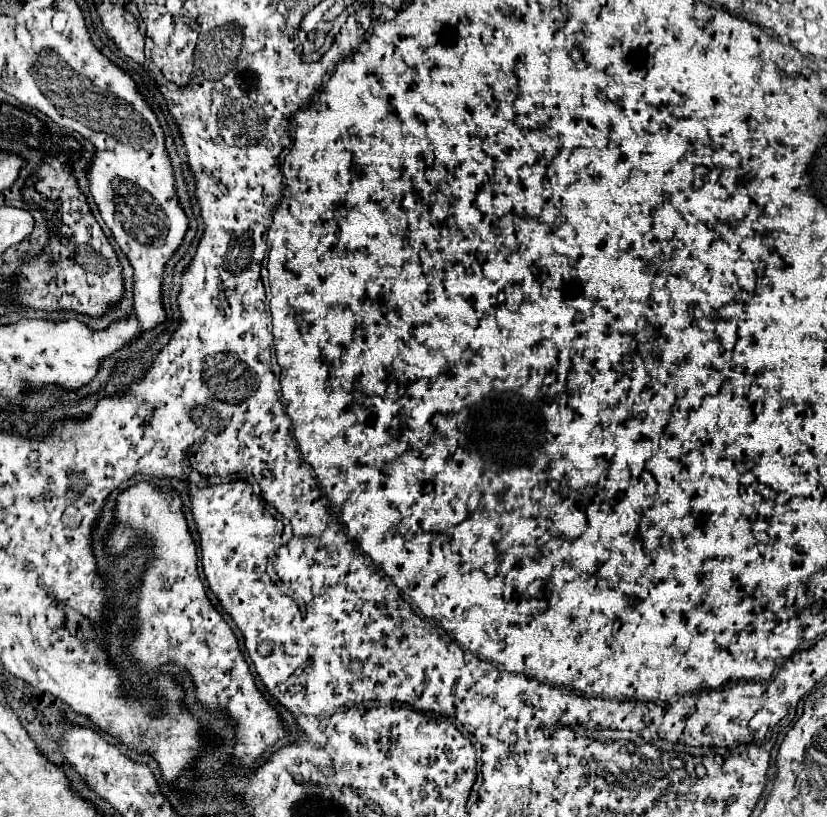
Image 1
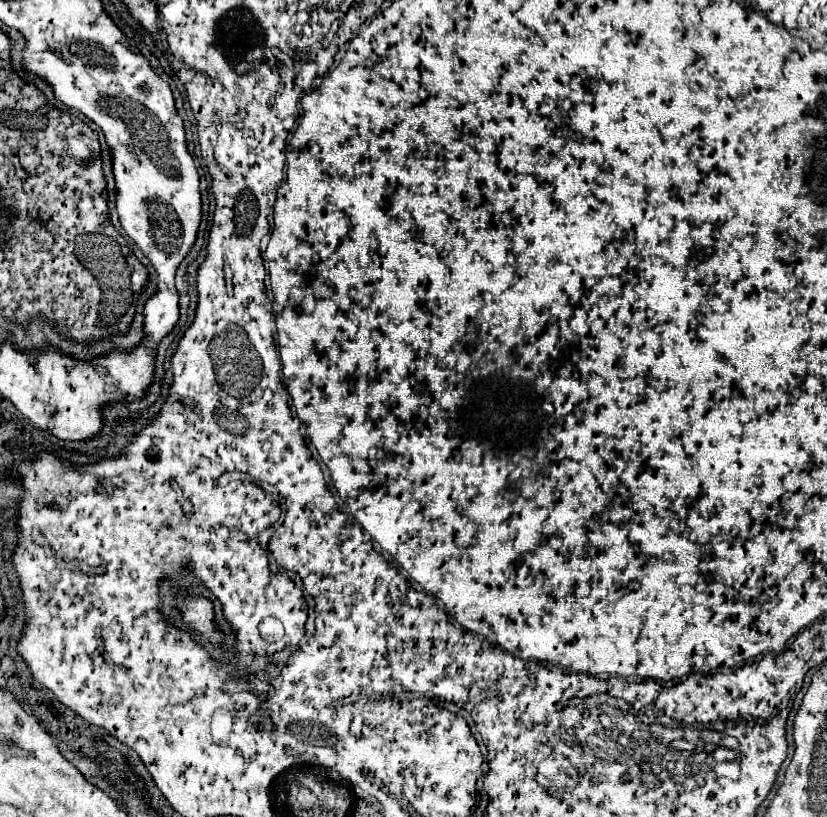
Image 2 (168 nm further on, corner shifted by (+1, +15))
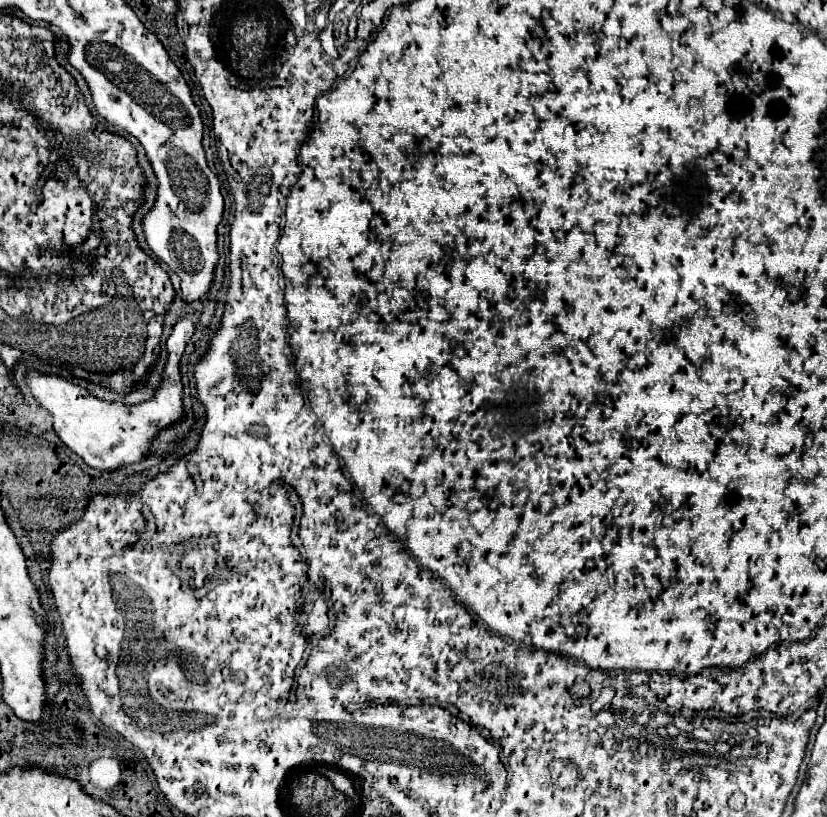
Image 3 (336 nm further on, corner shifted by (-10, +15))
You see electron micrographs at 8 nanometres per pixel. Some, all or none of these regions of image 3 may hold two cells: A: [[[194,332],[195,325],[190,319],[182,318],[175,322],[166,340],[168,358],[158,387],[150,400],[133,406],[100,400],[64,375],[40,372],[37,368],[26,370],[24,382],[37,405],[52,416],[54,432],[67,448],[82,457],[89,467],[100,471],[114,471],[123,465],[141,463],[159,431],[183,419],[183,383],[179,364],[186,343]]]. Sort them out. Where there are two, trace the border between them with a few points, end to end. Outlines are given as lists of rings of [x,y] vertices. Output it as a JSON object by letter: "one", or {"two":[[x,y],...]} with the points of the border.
{"A":"one"}

